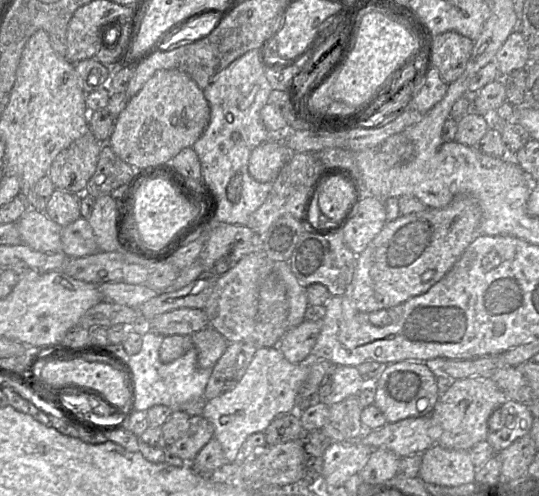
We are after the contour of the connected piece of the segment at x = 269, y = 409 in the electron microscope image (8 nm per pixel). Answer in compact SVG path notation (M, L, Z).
M278 347L258 348L237 384L230 390L206 402L202 416L212 424L214 438L221 444L226 462L237 461L239 449L248 436L259 432L263 433L278 415L296 412L298 397L309 372L309 362L292 364L284 358Z

